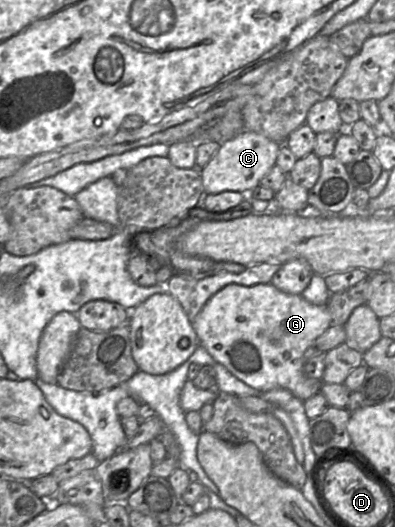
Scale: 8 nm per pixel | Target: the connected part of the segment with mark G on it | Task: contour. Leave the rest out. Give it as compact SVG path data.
M271 283L253 286L227 285L214 294L192 320L200 345L235 377L259 391L285 388L303 401L320 392L322 385L322 380L305 374L304 353L331 324L327 304L313 304L302 295L285 293Z

